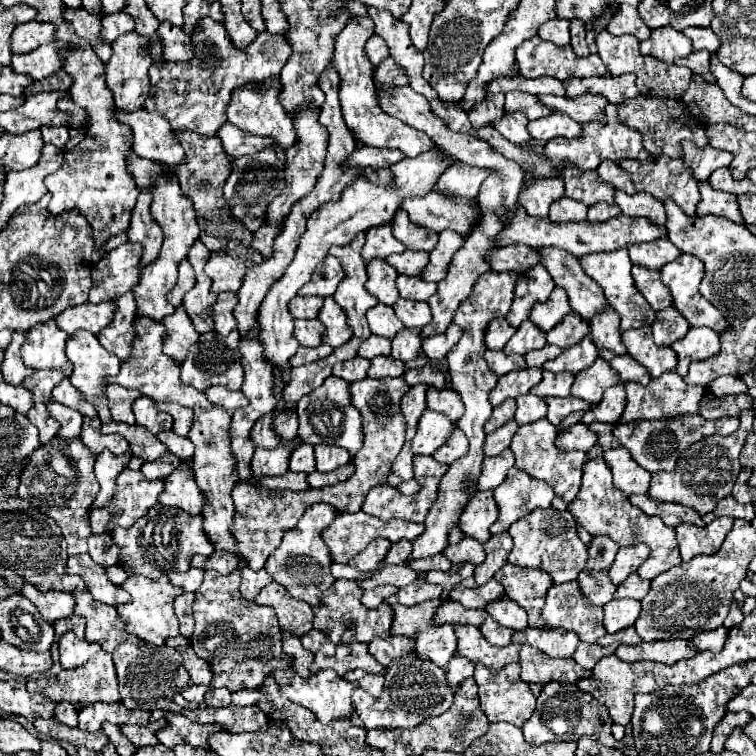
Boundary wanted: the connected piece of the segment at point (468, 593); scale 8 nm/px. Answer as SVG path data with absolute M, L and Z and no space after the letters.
M492 579L486 585L480 585L474 589L466 589L464 585L456 585L456 589L452 589L452 593L450 593L450 599L462 603L466 609L484 609L486 603L490 603L502 595L504 595L502 585L496 579Z

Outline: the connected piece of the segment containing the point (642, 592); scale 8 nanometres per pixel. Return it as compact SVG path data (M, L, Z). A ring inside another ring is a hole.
M632 573L632 575L616 589L616 599L626 599L626 597L630 597L630 599L642 601L642 599L646 597L648 589L650 589L650 581L640 579L636 573Z

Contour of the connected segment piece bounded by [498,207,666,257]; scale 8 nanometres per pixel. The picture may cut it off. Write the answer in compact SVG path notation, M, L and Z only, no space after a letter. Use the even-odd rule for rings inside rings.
M516 209L516 215L512 223L506 225L506 229L500 233L498 243L500 245L528 245L534 249L542 247L558 247L574 257L582 257L588 253L598 253L598 251L616 251L620 247L626 247L630 243L642 243L642 241L654 241L666 237L666 227L664 225L652 225L646 217L628 217L628 215L618 215L612 221L606 223L564 223L564 225L554 225L550 219L542 217L530 217L524 213L524 209Z

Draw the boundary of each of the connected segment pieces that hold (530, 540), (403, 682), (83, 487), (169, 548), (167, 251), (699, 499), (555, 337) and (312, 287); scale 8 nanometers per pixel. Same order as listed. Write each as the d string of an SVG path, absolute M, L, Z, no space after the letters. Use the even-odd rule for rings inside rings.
M534 509L528 517L510 525L508 533L514 539L514 549L508 555L508 563L518 567L536 567L546 571L554 583L566 583L578 577L588 559L588 547L576 533L576 519L568 511Z
M404 657L404 661L394 661L388 665L384 673L384 691L380 697L370 697L362 689L356 689L352 693L352 703L360 719L364 721L366 729L372 727L404 727L412 729L420 725L422 721L442 715L450 709L454 701L454 687L448 685L444 669L440 669L434 661L422 659L422 657Z
M54 437L52 443L40 445L36 453L28 459L24 471L20 473L18 497L36 505L42 515L52 517L68 543L68 555L86 553L86 539L92 535L88 511L98 493L98 481L94 477L96 453L92 453L80 437L76 441L64 441Z
M158 503L156 509L150 509L150 513L140 517L130 529L116 527L112 531L112 537L120 547L120 567L124 567L124 571L128 571L130 575L144 575L148 579L158 579L160 575L188 571L190 559L196 553L214 551L202 525L204 517L180 513L176 509L168 509Z
M134 153L128 157L128 171L134 175L138 187L154 187L154 199L152 199L152 217L160 223L164 231L164 243L160 249L160 257L152 263L146 265L146 269L140 273L140 283L134 287L134 299L138 305L138 315L146 315L154 321L162 321L166 315L174 313L174 307L168 303L166 295L168 291L176 285L178 277L178 265L180 261L186 259L188 249L194 245L198 239L198 223L196 223L196 213L192 207L190 197L186 197L180 189L180 183L176 179L156 179L160 177L160 167L148 159L140 159Z
M742 421L740 429L736 433L732 433L732 437L704 437L702 441L692 443L684 453L680 453L680 461L676 463L678 467L674 469L674 473L652 473L648 495L652 499L658 499L658 501L670 501L670 503L680 503L680 505L694 507L700 515L706 515L708 511L712 511L720 499L724 499L724 497L728 497L732 493L732 485L736 483L736 477L738 477L738 473L742 469L738 455L740 455L742 447L744 447L746 435L750 433L750 425L752 423Z
M570 313L556 325L552 331L546 333L548 343L558 345L560 349L568 349L568 345L576 345L576 341L582 341L590 333L590 327L584 319L580 319L576 313Z
M332 255L326 257L326 265L328 265L328 269L322 271L322 273L314 273L312 281L306 283L298 291L298 295L320 295L320 297L328 297L328 295L332 295L336 291L340 279L344 277L344 271L340 267L340 261L336 257L332 257Z

